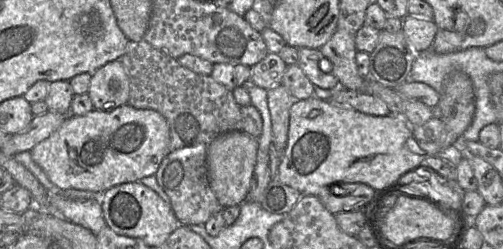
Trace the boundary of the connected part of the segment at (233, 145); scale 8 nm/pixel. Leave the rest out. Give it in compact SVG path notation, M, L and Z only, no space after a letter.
M243 131L217 136L207 147L207 168L211 188L223 208L241 205L247 200L257 161L258 139Z

